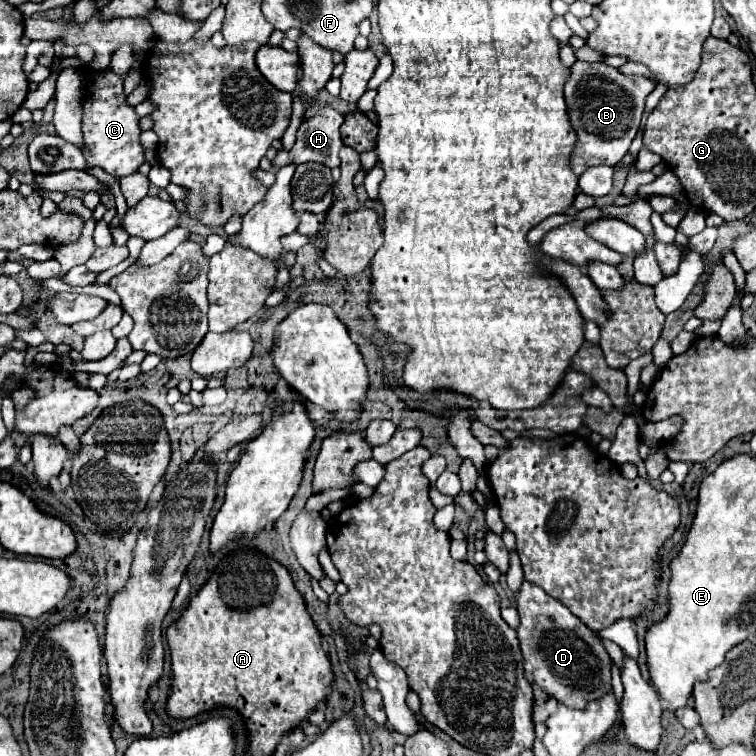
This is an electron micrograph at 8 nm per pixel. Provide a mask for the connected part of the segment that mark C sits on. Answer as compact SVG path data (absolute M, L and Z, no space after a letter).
M104 70L100 74L92 74L84 94L84 116L82 116L82 132L84 132L84 156L88 166L100 166L108 174L122 178L138 170L144 162L144 148L140 146L140 126L138 116L132 106L124 102L122 78L112 70Z

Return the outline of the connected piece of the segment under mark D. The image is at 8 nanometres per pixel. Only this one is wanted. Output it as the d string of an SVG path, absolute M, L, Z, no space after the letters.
M524 580L520 590L514 592L514 598L520 614L518 640L528 680L542 686L558 702L574 708L582 708L586 700L602 696L610 688L610 656L600 638L536 584Z

